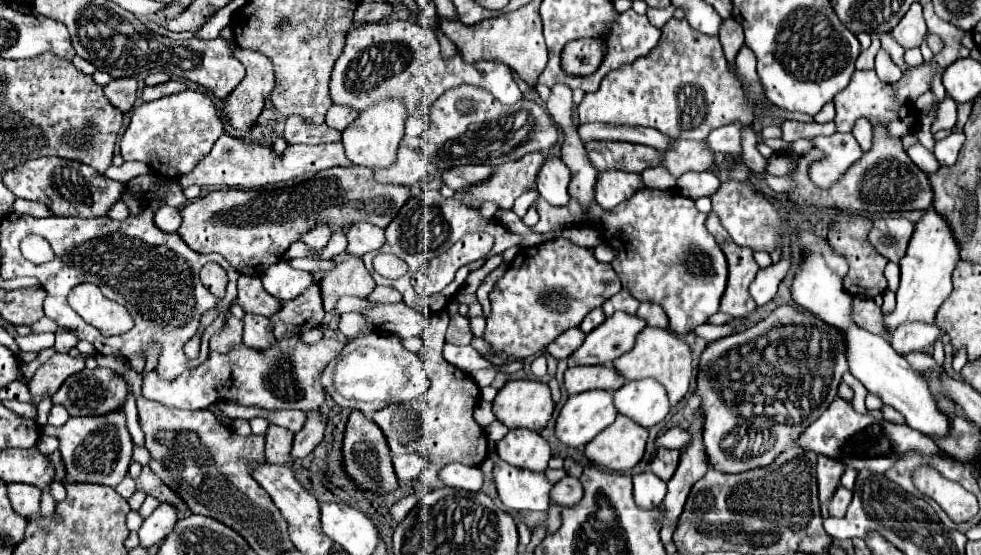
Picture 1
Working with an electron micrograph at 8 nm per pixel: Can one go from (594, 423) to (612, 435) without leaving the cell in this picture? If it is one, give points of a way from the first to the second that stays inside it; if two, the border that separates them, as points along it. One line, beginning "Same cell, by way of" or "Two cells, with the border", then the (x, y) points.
Two cells, with the border (581, 450), (589, 442), (592, 442), (593, 438), (596, 438), (597, 434), (600, 434), (607, 426), (613, 425), (618, 415)

